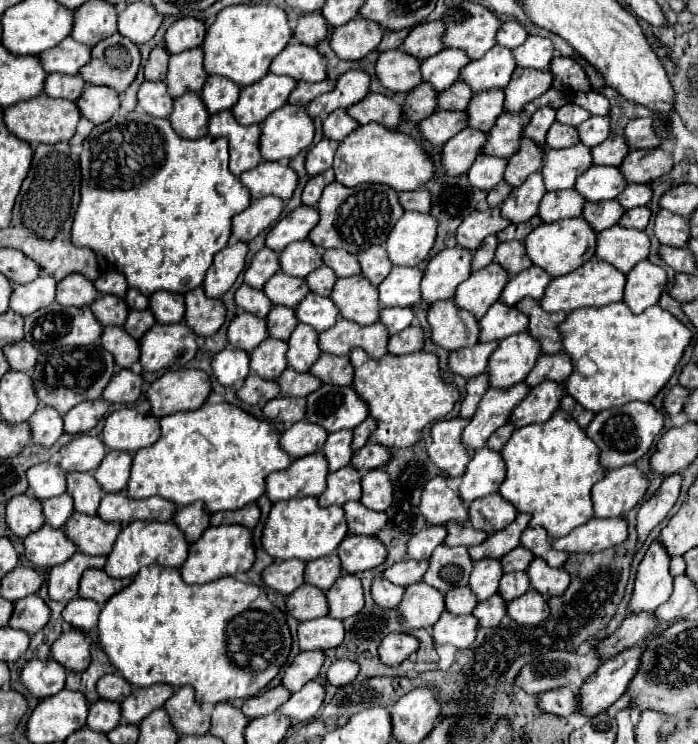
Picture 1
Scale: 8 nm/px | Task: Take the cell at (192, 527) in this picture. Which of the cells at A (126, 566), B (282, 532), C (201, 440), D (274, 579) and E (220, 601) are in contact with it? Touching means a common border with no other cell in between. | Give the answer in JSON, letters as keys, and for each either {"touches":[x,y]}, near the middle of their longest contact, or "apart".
{"A":{"touches":[182,530]},"B":"apart","C":{"touches":[195,501]},"D":"apart","E":"apart"}

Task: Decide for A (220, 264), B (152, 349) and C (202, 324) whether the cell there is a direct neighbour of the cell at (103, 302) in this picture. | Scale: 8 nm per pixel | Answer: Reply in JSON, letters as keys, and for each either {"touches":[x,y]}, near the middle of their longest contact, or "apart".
{"A":"apart","B":"apart","C":"apart"}

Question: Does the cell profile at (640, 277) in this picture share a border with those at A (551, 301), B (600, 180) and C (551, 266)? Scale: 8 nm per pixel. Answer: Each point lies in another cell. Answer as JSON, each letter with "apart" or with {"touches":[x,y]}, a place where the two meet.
{"A":{"touches":[624,288]},"B":"apart","C":"apart"}

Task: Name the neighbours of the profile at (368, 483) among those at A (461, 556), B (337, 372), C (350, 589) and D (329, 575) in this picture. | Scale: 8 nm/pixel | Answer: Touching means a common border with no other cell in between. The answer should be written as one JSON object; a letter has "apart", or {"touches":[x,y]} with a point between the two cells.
{"A":"apart","B":"apart","C":"apart","D":"apart"}

